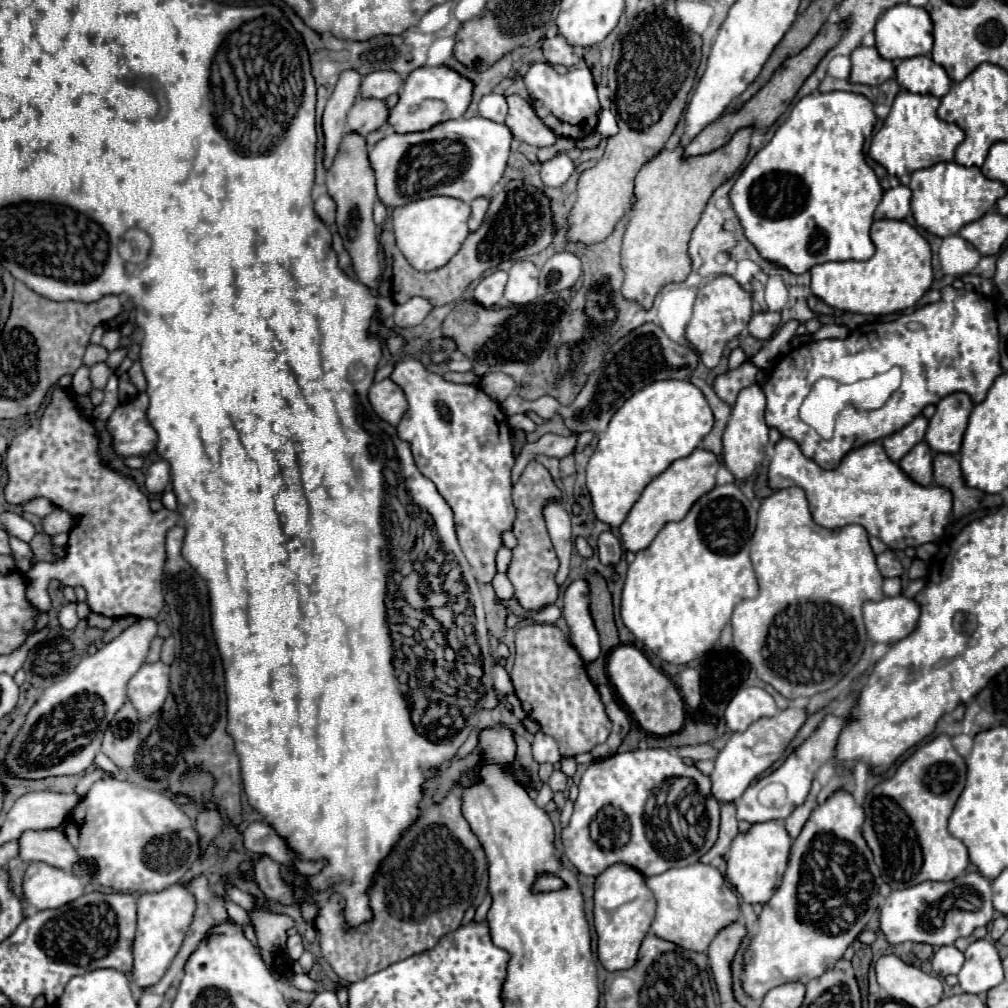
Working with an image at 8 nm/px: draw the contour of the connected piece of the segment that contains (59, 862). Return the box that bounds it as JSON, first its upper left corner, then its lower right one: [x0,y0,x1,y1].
[19,830,97,872]

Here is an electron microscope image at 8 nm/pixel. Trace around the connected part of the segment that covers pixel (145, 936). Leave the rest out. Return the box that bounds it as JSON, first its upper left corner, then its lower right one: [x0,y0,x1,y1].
[133,884,195,988]

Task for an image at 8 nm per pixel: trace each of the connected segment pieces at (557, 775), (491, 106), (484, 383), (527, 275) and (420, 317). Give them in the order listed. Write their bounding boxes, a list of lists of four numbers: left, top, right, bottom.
[[547,772,567,792],[479,94,507,122],[481,372,517,402],[503,262,539,304],[395,296,433,328]]

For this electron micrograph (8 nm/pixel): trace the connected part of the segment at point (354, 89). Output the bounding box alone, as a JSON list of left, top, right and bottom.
[321,70,361,170]

